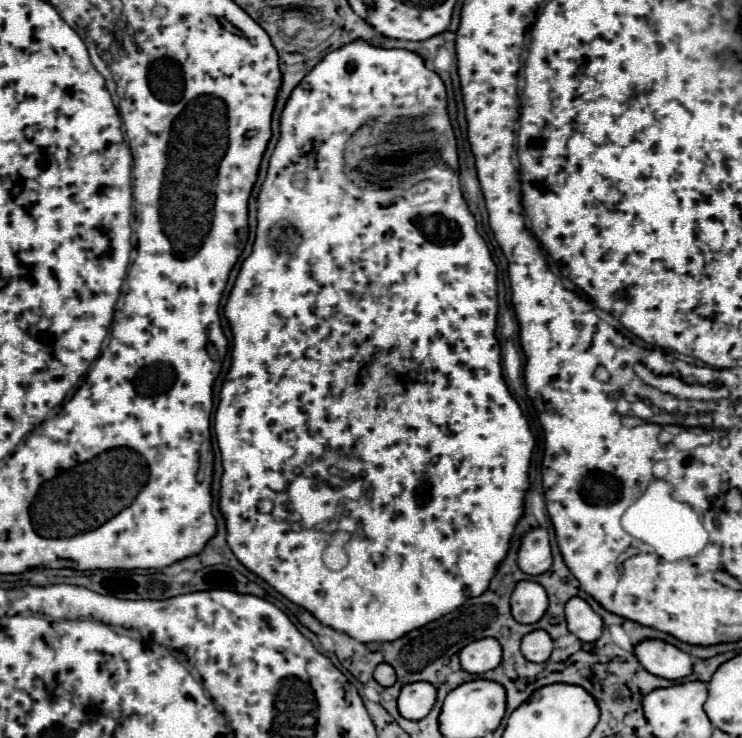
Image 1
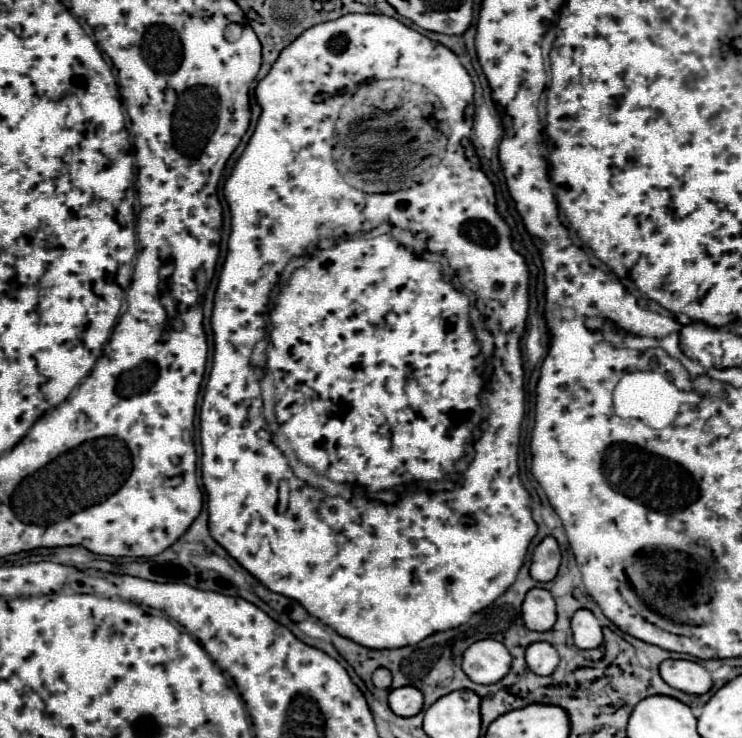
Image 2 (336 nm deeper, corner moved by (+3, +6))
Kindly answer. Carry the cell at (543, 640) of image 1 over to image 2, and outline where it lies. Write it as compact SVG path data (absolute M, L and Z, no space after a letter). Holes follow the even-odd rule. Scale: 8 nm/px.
M535 643L535 645L527 647L525 661L535 675L547 677L557 669L559 655L551 643Z

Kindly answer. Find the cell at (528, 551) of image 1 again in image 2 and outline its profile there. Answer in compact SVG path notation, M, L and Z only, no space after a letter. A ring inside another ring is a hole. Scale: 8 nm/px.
M545 537L533 551L533 561L531 561L531 577L535 581L551 581L557 575L561 563L561 553L559 545L553 537Z

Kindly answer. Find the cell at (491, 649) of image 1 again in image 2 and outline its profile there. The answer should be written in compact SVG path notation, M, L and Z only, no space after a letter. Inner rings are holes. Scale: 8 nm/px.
M483 639L471 645L463 655L463 671L473 683L499 683L511 669L507 647L495 639Z

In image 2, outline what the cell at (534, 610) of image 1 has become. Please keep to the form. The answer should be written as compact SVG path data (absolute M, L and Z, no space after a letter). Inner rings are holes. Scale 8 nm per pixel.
M531 589L523 601L523 621L531 631L551 631L557 613L555 613L555 599L545 589Z

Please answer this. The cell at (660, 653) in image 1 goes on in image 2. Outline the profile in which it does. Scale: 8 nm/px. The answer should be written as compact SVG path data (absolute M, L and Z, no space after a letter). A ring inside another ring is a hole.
M667 659L661 663L659 669L661 669L661 677L665 679L665 683L669 683L671 687L683 693L703 695L713 687L711 673L695 661Z

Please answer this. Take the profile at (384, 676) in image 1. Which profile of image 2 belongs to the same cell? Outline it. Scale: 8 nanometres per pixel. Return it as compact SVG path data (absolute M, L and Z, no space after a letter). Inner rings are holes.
M377 669L373 673L373 685L379 689L389 689L391 687L391 673L387 673L387 669Z

